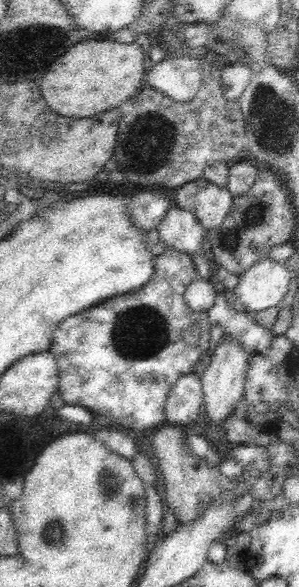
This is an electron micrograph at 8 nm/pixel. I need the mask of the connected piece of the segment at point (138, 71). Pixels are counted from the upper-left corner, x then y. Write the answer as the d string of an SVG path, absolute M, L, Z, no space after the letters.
M81 41L59 57L45 79L41 79L40 89L44 101L51 111L65 117L93 117L95 113L105 113L127 99L134 99L144 85L145 53L137 43L119 41Z

